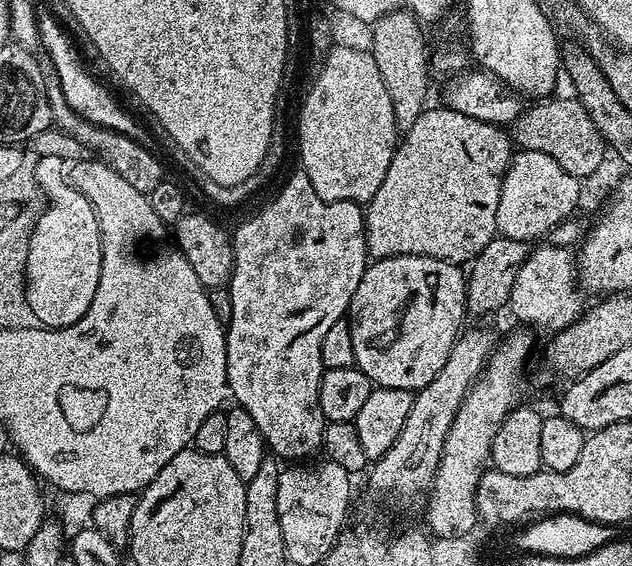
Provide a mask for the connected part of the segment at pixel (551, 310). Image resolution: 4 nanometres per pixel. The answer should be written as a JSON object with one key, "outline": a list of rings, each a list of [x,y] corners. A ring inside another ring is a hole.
{"outline":[[[546,245],[535,246],[538,248],[535,251],[533,248],[520,265],[520,273],[516,273],[516,285],[512,285],[508,311],[522,322],[519,324],[529,325],[531,328],[547,327],[550,333],[557,333],[576,322],[584,311],[582,299],[578,296],[580,280],[576,255],[569,247],[542,246]]]}

